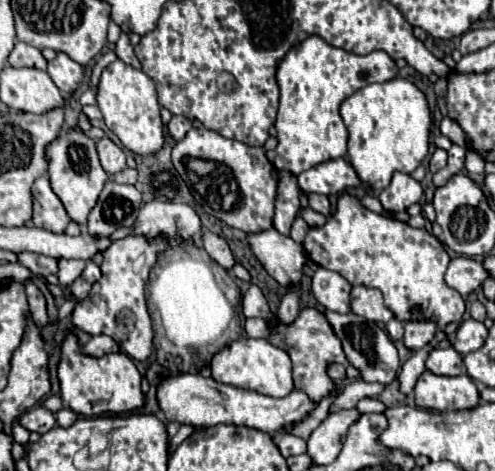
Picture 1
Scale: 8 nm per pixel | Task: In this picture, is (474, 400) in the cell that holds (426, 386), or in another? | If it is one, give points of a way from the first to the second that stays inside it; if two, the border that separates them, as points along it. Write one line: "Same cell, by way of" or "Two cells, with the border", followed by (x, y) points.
Same cell, by way of (445, 382), (473, 394)

